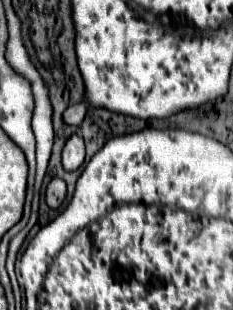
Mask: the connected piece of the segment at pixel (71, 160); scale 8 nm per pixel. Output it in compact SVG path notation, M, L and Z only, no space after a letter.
M71 136L63 148L63 168L73 172L85 162L85 144L81 136Z

